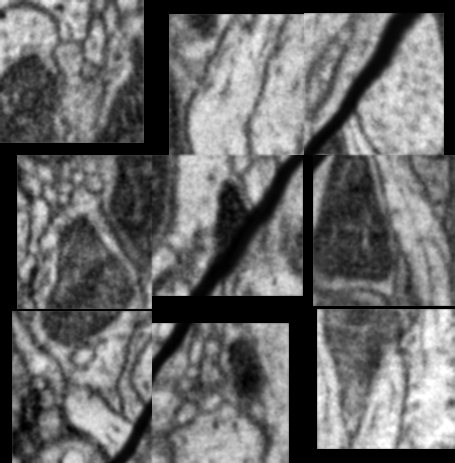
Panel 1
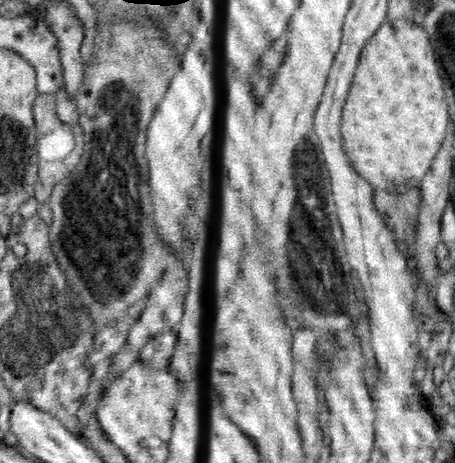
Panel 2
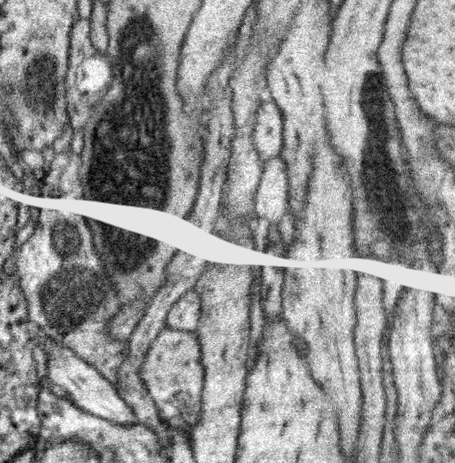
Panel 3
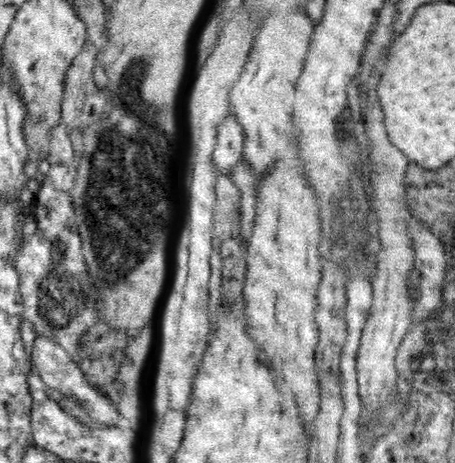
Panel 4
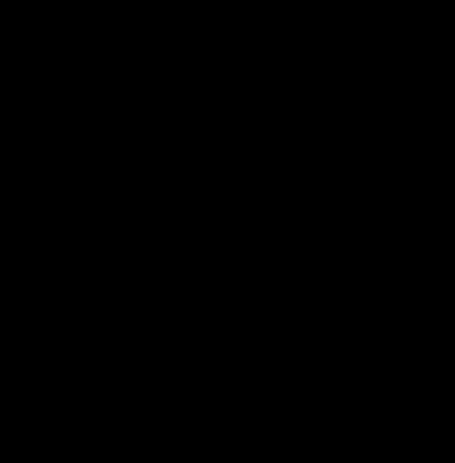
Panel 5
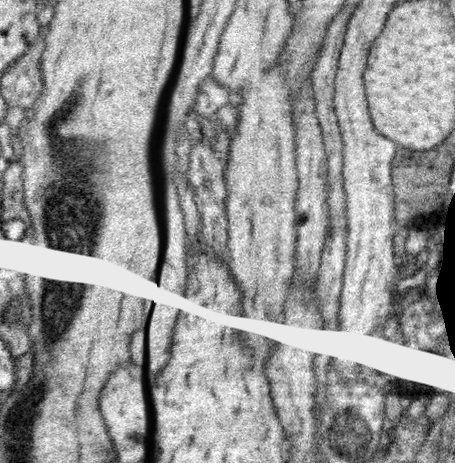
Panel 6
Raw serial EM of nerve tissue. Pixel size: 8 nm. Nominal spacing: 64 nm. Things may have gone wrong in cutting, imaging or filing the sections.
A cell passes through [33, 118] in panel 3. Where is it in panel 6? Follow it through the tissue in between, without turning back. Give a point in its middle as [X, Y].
[8, 12]

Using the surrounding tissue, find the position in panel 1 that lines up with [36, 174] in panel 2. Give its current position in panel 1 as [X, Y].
[54, 122]

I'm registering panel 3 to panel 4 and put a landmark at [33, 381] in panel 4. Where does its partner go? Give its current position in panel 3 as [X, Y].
[40, 376]

